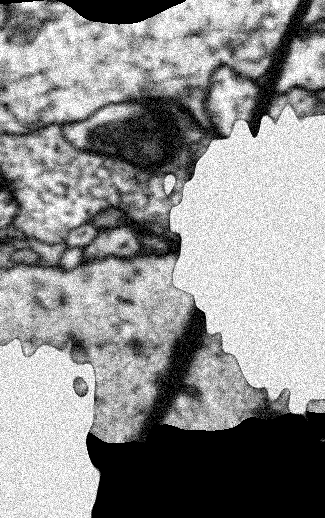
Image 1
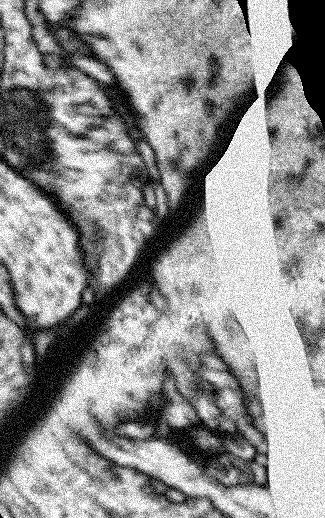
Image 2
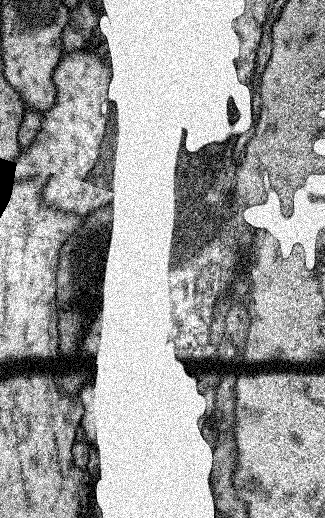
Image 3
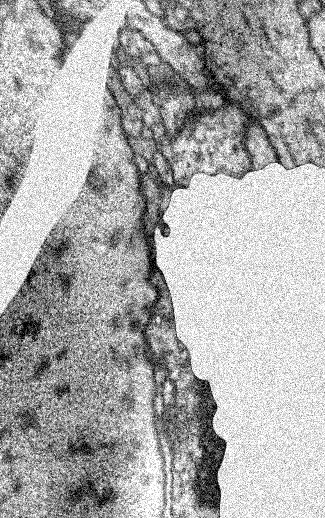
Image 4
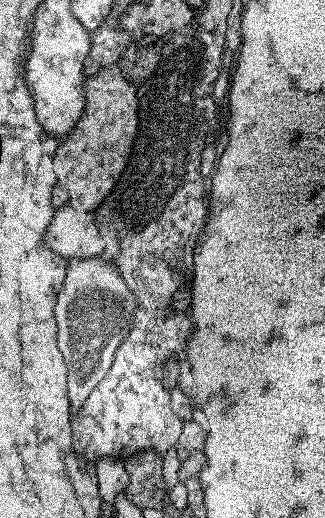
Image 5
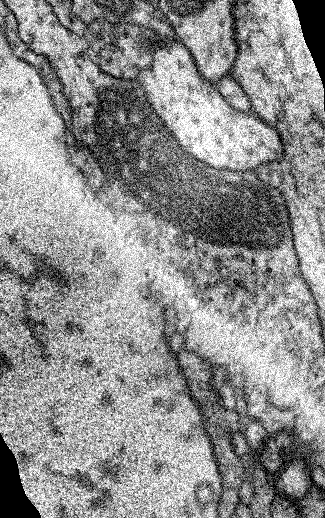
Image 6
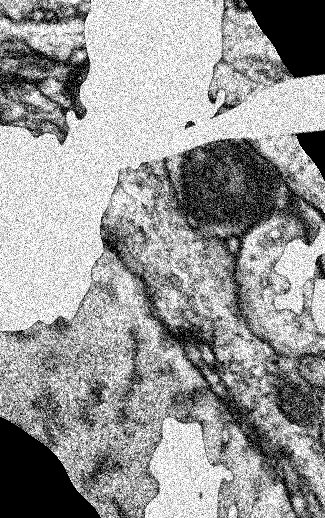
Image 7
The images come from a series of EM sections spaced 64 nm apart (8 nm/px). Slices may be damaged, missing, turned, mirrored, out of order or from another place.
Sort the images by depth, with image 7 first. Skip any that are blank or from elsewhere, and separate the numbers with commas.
7, 2, 4, 5, 1, 3, 6

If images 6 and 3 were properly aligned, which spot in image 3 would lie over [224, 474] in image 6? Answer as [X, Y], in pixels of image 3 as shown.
[223, 472]

